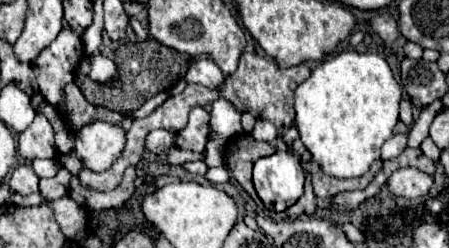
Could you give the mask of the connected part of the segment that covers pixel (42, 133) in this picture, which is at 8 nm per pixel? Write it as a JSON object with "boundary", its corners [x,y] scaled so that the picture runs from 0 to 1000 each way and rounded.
{"boundary":[[[82,464],[73,496],[42,536],[38,560],[42,625],[60,649],[73,649],[82,633],[91,641],[118,641],[122,633],[122,577],[118,577],[118,520],[100,464]]]}

